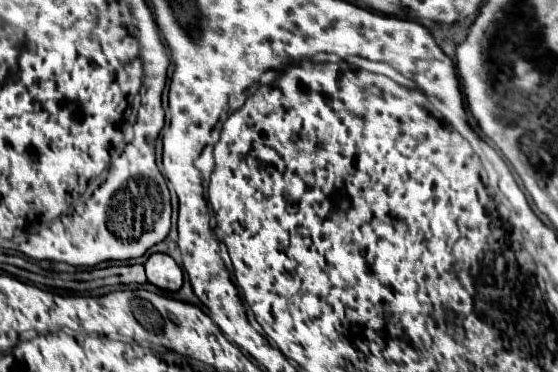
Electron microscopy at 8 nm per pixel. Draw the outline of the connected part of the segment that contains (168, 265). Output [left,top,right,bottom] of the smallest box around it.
[144,254,184,292]

